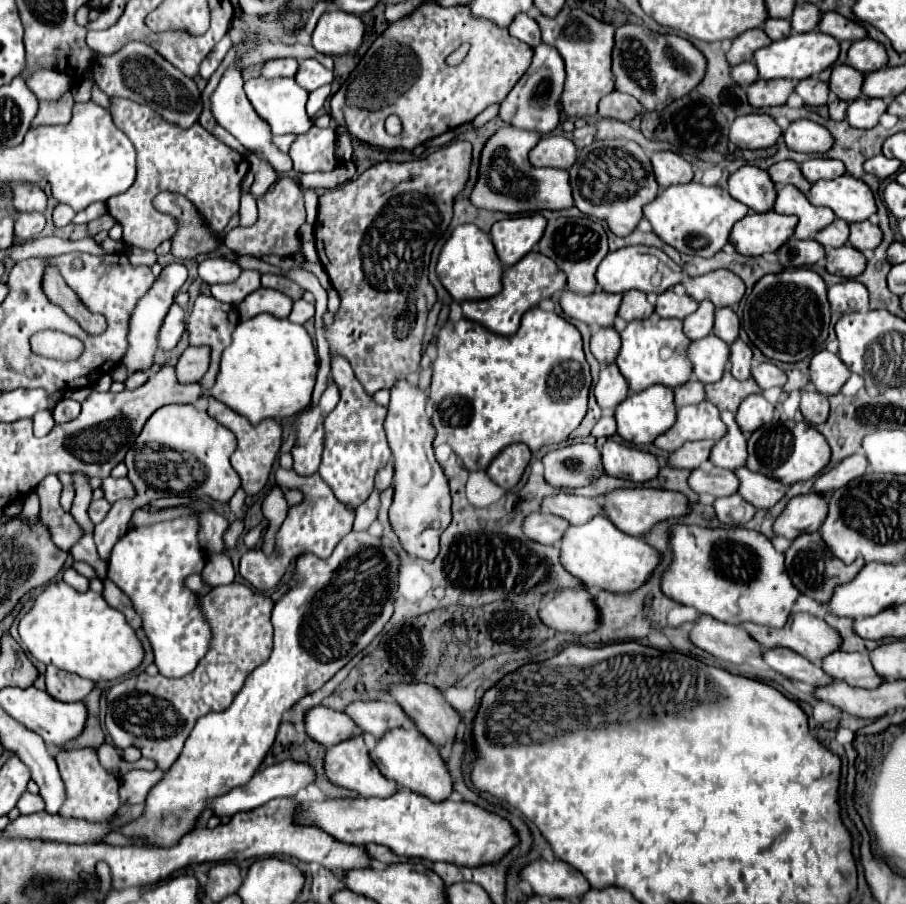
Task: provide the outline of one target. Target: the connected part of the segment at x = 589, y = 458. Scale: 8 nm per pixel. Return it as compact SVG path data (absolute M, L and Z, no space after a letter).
M577 443L553 449L543 457L545 481L553 487L581 487L601 477L601 455L593 445Z

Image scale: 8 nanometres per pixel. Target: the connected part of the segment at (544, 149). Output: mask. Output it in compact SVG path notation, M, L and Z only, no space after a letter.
M543 135L541 141L529 151L529 161L535 167L569 169L577 157L577 147L563 135Z

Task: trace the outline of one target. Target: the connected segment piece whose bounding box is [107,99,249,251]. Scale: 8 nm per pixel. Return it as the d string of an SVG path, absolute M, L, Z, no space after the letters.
M129 99L111 101L111 115L115 125L131 139L137 149L135 183L125 193L113 195L107 201L109 215L123 227L123 243L129 247L155 251L161 241L173 237L177 230L175 220L159 213L153 205L153 199L161 191L171 191L187 197L195 209L201 211L201 217L205 219L209 231L221 233L239 209L241 183L249 171L249 161L235 149L221 143L199 123L183 129L175 123L165 121L147 105L139 105Z

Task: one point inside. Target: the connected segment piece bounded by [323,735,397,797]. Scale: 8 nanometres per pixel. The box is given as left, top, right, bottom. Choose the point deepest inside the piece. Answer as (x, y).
(347, 764)

